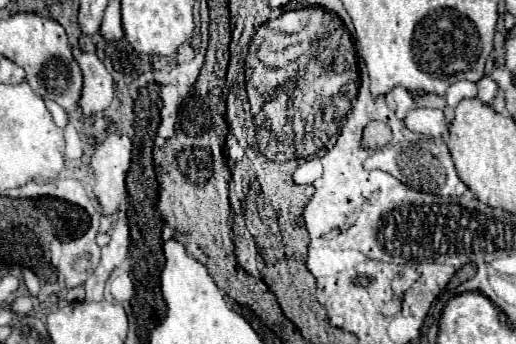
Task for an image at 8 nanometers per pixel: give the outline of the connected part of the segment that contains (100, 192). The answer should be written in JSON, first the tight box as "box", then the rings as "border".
{"box":[92,134,132,216],"border":[[[126,134],[108,136],[94,146],[92,170],[96,176],[94,196],[102,206],[102,214],[110,216],[126,204],[126,172],[130,168],[130,148],[132,142]]]}

